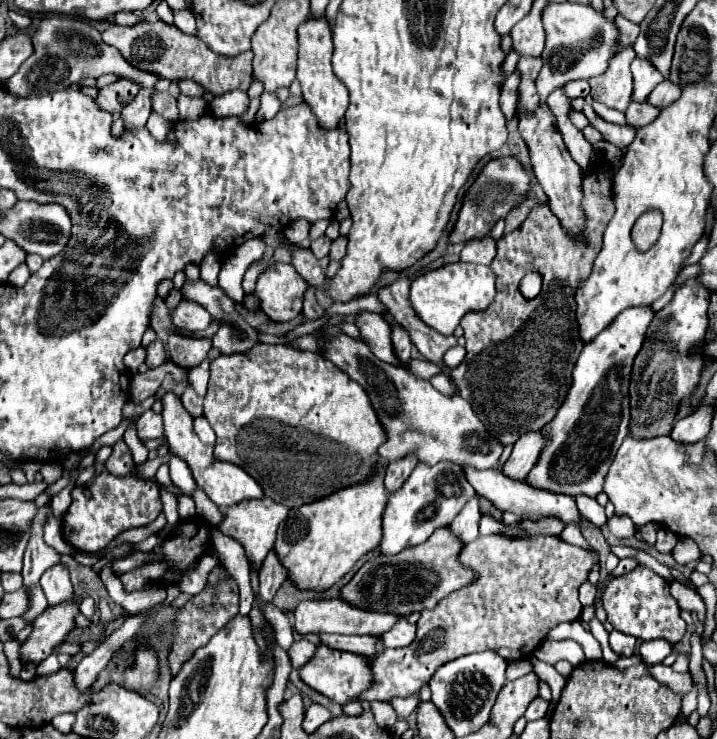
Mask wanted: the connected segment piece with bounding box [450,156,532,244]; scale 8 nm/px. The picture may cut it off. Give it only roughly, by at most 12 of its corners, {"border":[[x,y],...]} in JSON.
{"border":[[490,160],[464,196],[450,242],[488,236],[522,204],[532,178]]}

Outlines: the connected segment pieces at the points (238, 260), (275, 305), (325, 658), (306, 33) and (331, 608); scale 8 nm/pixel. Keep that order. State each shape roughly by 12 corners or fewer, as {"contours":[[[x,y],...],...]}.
{"contours":[[[262,238],[224,258],[218,285],[234,302],[244,298],[242,276],[264,254]],[[292,264],[268,268],[256,284],[274,322],[302,312],[308,282]],[[328,646],[300,668],[300,680],[346,704],[368,690],[368,658]],[[326,16],[298,28],[296,78],[324,128],[336,128],[348,90],[332,70]],[[306,600],[296,632],[384,634],[400,616],[346,600]]]}

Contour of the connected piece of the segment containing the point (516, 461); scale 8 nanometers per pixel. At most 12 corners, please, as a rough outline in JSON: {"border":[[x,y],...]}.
{"border":[[524,432],[506,460],[508,478],[526,480],[548,434]]}

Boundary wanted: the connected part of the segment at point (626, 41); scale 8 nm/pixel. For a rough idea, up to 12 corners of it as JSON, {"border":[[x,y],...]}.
{"border":[[616,16],[620,24],[620,48],[632,46],[638,24]]}

